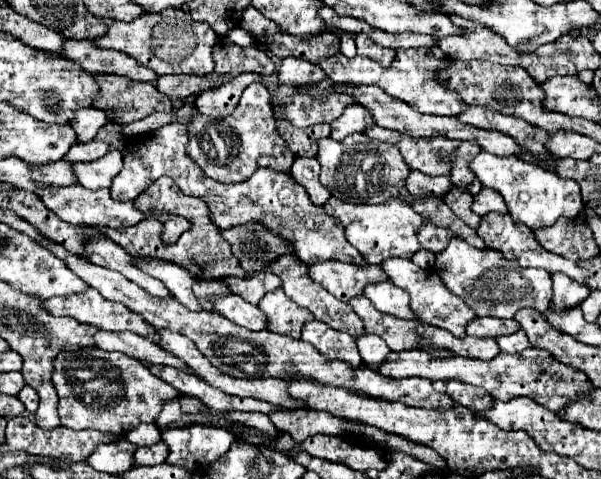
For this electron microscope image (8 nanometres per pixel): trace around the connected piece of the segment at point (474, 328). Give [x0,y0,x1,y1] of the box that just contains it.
[467,318,519,336]

